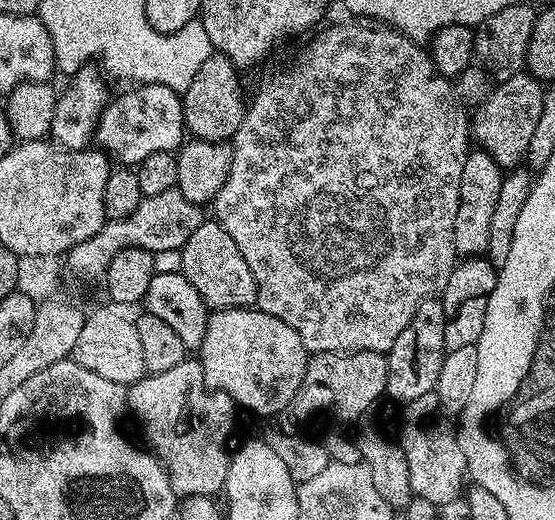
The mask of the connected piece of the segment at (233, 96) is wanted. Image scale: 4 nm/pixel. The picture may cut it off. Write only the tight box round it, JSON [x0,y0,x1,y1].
[181,53,247,143]

